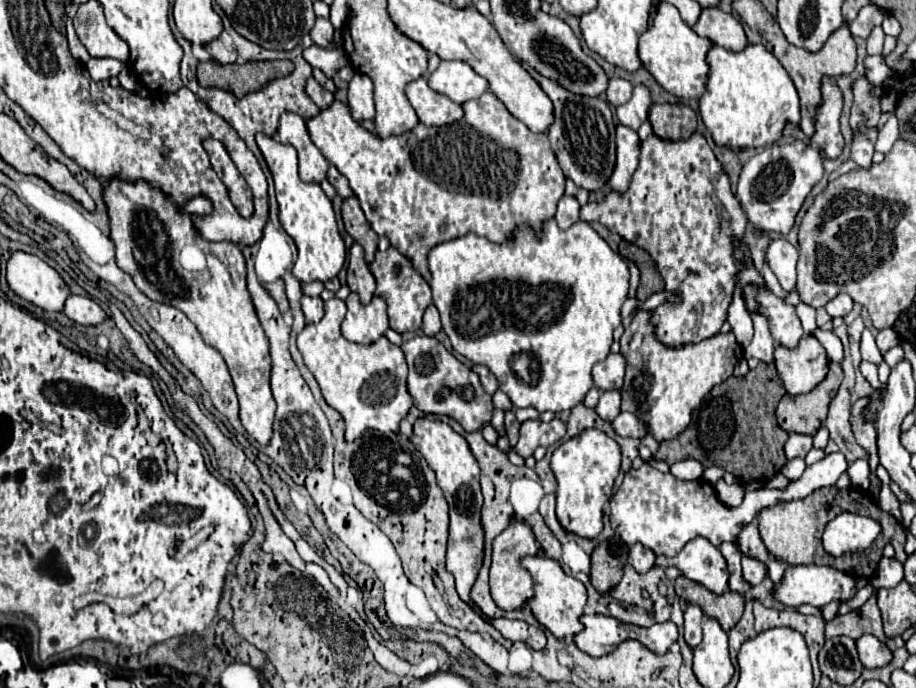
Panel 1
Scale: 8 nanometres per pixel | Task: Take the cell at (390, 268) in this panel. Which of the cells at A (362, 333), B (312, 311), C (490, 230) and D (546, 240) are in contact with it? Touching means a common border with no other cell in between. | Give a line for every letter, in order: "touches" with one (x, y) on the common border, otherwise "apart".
A: touches (385, 308)
B: apart
C: touches (410, 262)
D: touches (431, 292)

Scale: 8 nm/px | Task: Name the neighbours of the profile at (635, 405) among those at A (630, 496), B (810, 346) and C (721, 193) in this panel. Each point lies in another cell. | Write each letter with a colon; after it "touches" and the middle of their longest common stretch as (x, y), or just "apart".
A: apart
B: apart
C: touches (669, 346)

